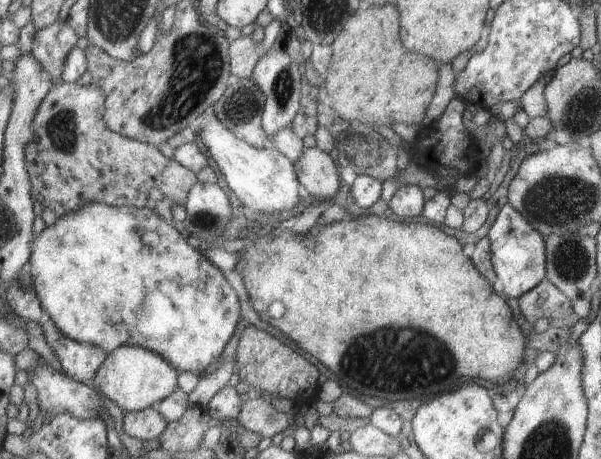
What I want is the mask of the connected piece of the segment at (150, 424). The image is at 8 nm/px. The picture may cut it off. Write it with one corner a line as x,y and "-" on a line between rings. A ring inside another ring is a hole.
157,408
143,411
129,411
125,418
124,430
131,437
144,443
160,438
169,429
171,422

